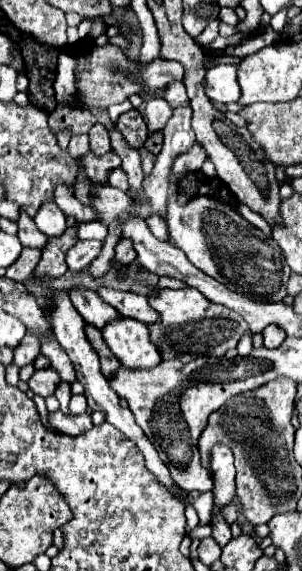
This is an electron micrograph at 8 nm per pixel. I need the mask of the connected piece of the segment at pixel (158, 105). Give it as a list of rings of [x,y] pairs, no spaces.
[[[154,97],[154,99],[146,101],[144,113],[146,113],[146,125],[148,125],[148,131],[150,133],[162,131],[166,127],[168,119],[172,117],[170,105],[162,97]]]

